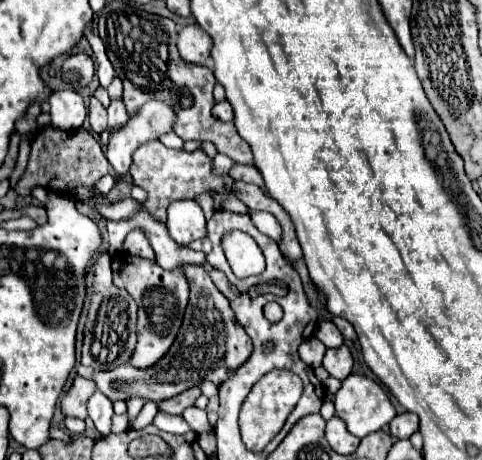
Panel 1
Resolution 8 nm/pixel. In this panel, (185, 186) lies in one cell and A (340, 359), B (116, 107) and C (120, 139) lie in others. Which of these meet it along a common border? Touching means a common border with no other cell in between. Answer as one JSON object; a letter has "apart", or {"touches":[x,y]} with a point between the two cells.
{"A":"apart","B":"apart","C":{"touches":[135,151]}}

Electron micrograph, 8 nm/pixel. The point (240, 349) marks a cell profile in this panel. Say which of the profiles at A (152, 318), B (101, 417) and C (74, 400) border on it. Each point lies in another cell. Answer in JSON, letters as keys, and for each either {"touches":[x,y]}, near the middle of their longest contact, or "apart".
{"A":{"touches":[177,331]},"B":{"touches":[105,395]},"C":{"touches":[94,383]}}

